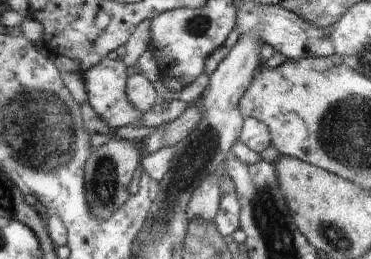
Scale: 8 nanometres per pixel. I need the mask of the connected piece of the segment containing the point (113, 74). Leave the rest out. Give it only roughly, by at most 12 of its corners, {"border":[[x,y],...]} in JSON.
{"border":[[106,57],[82,72],[89,105],[112,130],[136,126],[127,66]]}

